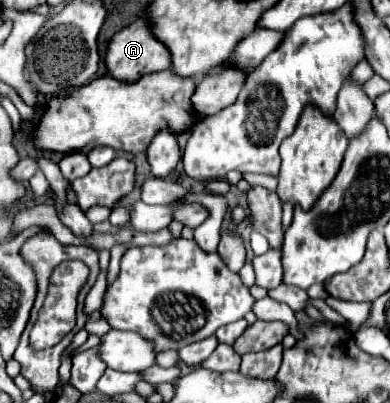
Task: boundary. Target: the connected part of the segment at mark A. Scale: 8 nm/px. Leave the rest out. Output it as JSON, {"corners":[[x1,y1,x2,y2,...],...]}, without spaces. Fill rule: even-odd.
{"corners":[[141,16,133,24,125,26,121,32,117,32,111,38,105,62,107,62,107,70,113,78,125,80,125,82,135,82,143,74,153,74,153,72,167,70,171,66,171,52,167,50,167,46,163,46,163,42,159,42,155,38,151,20,147,16]]}

